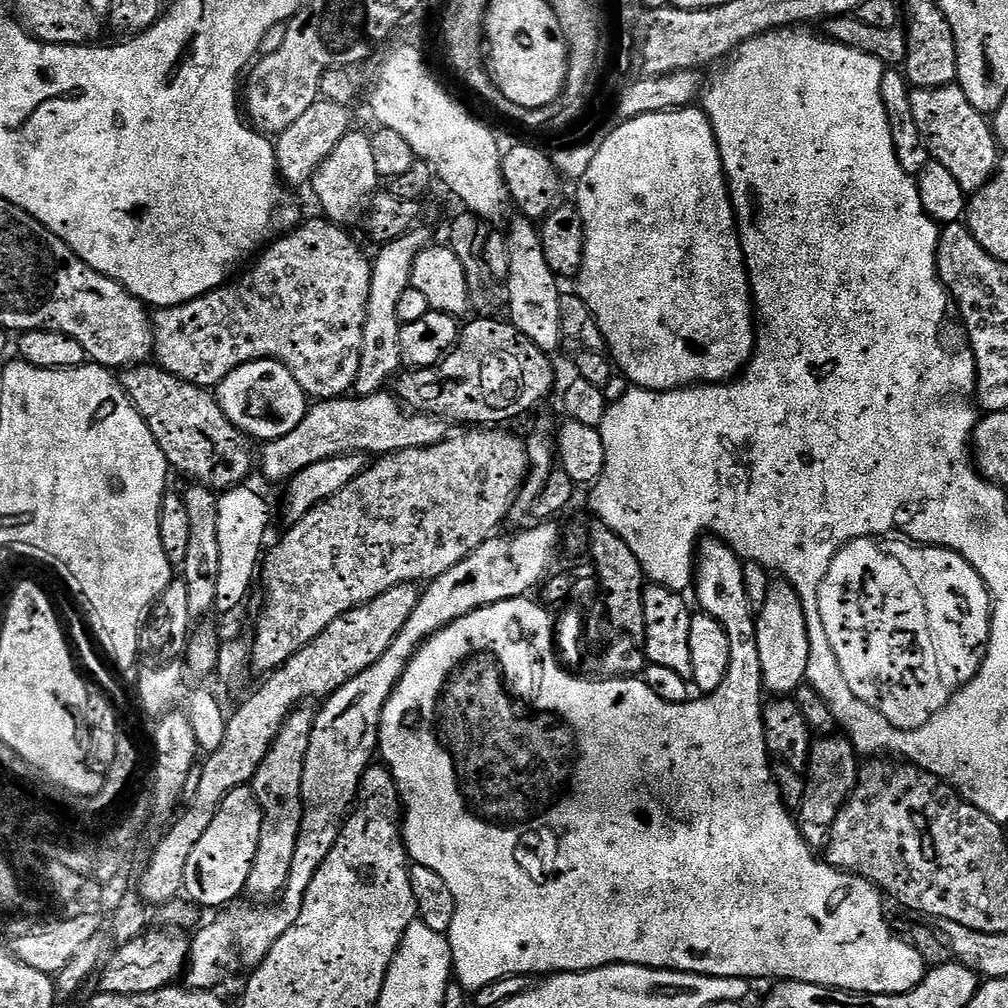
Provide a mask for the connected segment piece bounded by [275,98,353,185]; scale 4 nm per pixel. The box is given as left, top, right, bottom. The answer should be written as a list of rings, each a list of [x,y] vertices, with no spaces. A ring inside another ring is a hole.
[[[326,99],[317,100],[294,126],[290,126],[285,132],[279,133],[276,145],[276,165],[280,171],[280,179],[285,185],[304,184],[307,185],[312,175],[318,170],[318,166],[342,142],[342,138],[353,127],[352,116],[349,109],[342,104],[333,104]]]

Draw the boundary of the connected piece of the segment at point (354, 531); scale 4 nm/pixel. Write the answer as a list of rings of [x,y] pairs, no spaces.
[[[464,430],[461,436],[449,435],[447,440],[438,442],[429,448],[415,448],[414,450],[402,450],[401,452],[389,452],[387,456],[381,456],[375,462],[369,463],[354,482],[350,482],[334,498],[330,498],[321,504],[315,504],[309,512],[297,522],[291,525],[288,533],[277,542],[276,545],[267,549],[262,560],[262,580],[264,576],[264,609],[260,612],[260,617],[256,620],[256,645],[253,643],[250,648],[250,668],[251,671],[271,674],[276,669],[282,667],[288,659],[298,650],[305,648],[330,622],[334,622],[340,616],[345,616],[350,610],[386,594],[394,586],[399,584],[416,584],[437,580],[446,570],[458,566],[474,550],[478,550],[490,539],[497,535],[500,523],[509,515],[513,515],[516,507],[516,499],[520,493],[520,488],[528,476],[528,445],[523,439],[504,432],[508,430]]]

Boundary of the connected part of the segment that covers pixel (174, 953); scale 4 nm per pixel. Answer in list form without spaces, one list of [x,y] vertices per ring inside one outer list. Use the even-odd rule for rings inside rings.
[[[180,930],[159,931],[145,931],[143,935],[136,936],[129,942],[119,945],[107,957],[106,963],[98,972],[101,993],[110,996],[150,994],[175,985],[183,977],[188,966],[189,937]]]

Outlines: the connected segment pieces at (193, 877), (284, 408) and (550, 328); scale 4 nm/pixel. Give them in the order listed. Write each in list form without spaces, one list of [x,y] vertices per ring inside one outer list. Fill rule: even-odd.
[[[251,787],[236,788],[226,794],[224,801],[217,808],[217,813],[214,814],[214,822],[207,827],[206,834],[199,839],[198,844],[190,853],[190,859],[186,862],[183,895],[204,910],[207,908],[220,910],[233,903],[239,897],[236,895],[247,889],[250,870],[254,866],[254,854],[258,854],[263,825],[264,815]]]
[[[255,360],[244,364],[223,380],[218,386],[220,409],[230,418],[235,428],[256,442],[277,440],[302,422],[308,413],[310,400],[298,386],[294,374],[276,360]]]
[[[516,218],[516,221],[509,226],[508,232],[506,231],[506,251],[508,254],[508,274],[506,277],[506,283],[508,283],[508,312],[512,315],[509,316],[510,322],[535,348],[541,348],[549,354],[555,354],[558,350],[561,351],[562,341],[558,306],[560,305],[562,289],[556,285],[559,284],[558,277],[553,274],[546,262],[546,254],[542,250],[537,225],[527,218]]]

